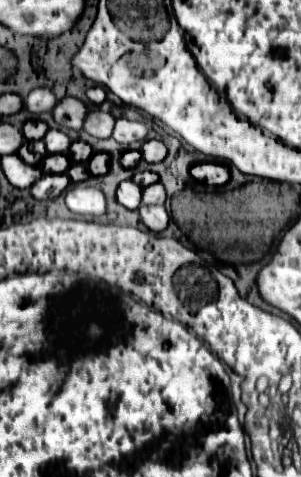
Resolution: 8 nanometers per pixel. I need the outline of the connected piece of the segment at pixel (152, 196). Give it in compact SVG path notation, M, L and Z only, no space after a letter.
M160 182L144 188L144 196L142 196L142 204L164 204L166 202L166 190Z

